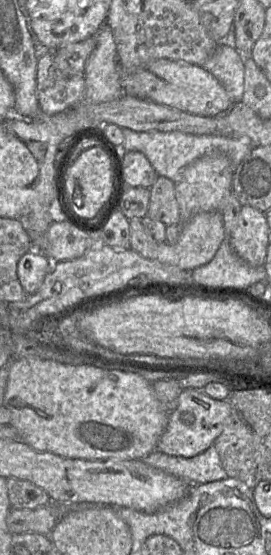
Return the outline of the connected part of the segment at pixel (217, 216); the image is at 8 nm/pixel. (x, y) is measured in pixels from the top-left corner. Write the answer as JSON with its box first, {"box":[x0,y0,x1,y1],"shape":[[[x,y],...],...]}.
{"box":[130,211,227,271],"shape":[[[220,211],[201,212],[183,221],[183,228],[176,244],[158,243],[147,233],[142,218],[132,218],[130,224],[130,249],[141,256],[161,263],[193,271],[209,263],[227,238],[223,217]]]}

